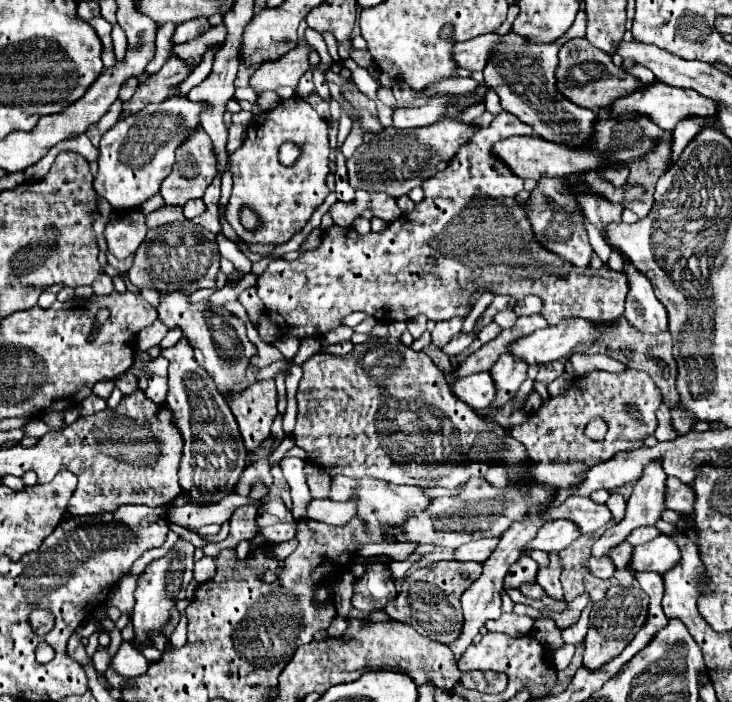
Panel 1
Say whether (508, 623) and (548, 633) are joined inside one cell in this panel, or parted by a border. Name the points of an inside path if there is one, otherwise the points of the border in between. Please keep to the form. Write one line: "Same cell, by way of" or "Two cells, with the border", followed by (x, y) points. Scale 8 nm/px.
Two cells, with the border (514, 612), (516, 612), (517, 614), (526, 614), (528, 615), (528, 617), (531, 617), (534, 620), (534, 626), (532, 627), (531, 634)

